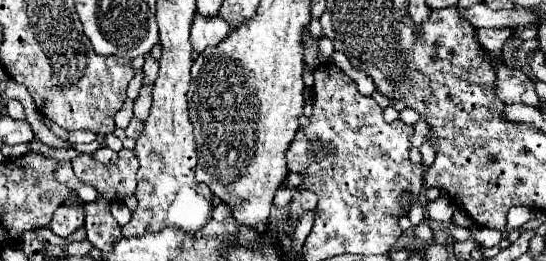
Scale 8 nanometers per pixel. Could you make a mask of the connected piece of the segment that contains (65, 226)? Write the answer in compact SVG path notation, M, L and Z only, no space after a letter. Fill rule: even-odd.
M61 205L49 223L49 231L53 231L59 237L69 237L79 227L83 227L83 205L79 207Z

